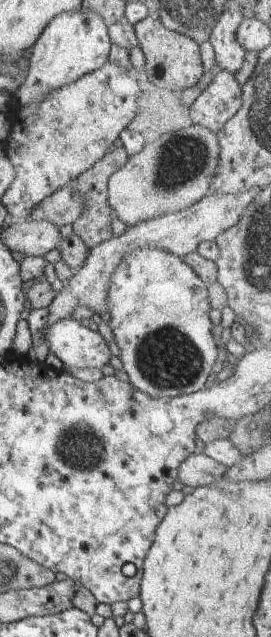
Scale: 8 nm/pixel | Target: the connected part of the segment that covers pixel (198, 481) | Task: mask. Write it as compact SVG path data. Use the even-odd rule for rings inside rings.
M197 451L188 456L179 466L177 478L185 486L209 486L209 484L221 480L227 470L228 468L224 464L213 460L205 453Z

